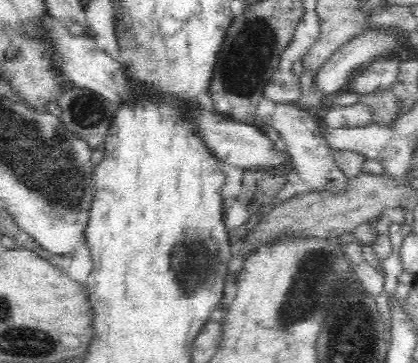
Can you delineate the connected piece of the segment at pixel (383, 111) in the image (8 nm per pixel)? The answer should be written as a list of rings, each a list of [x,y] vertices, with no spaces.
[[[377,91],[377,93],[367,93],[367,95],[354,96],[356,101],[363,102],[370,107],[373,115],[373,124],[383,128],[393,128],[394,123],[400,117],[398,97],[389,91]]]

